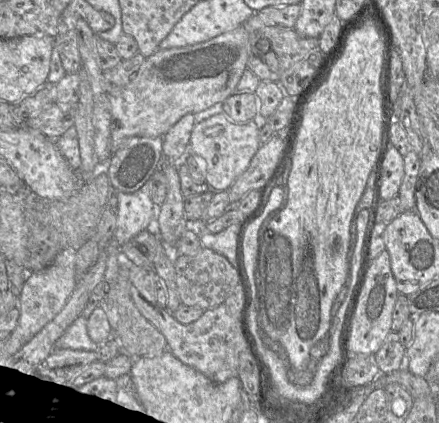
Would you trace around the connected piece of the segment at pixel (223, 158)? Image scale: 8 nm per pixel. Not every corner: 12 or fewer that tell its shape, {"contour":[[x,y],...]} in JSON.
{"contour":[[254,120],[195,124],[188,152],[211,191],[230,189],[259,147]]}

